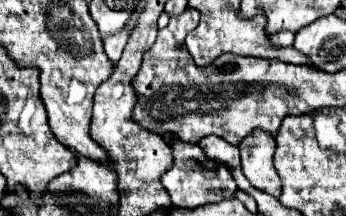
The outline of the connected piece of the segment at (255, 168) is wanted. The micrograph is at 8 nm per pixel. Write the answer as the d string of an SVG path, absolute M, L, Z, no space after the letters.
M254 130L240 142L238 148L242 156L242 172L250 180L250 184L278 198L282 194L282 186L272 164L272 156L276 150L274 136L264 130Z

